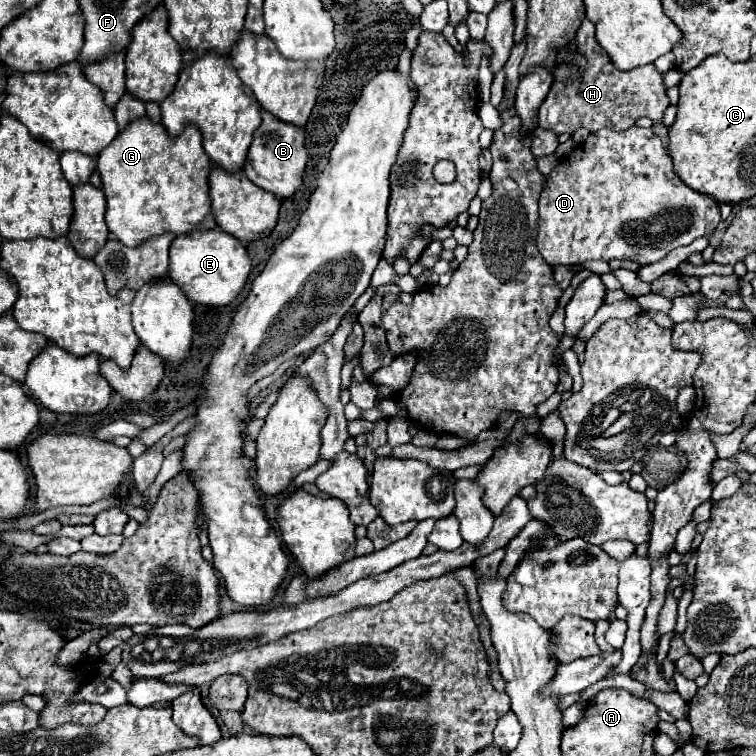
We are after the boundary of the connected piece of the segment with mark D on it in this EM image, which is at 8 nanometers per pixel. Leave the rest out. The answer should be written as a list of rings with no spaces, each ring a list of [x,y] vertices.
[[[632,126],[624,132],[614,132],[614,130],[608,130],[608,128],[602,128],[594,134],[590,134],[586,138],[584,144],[578,144],[568,156],[566,160],[562,160],[546,178],[546,188],[540,196],[540,228],[538,228],[538,238],[536,238],[536,246],[542,254],[542,258],[554,266],[554,264],[580,264],[580,262],[586,262],[586,260],[614,260],[614,258],[620,258],[620,260],[632,260],[632,262],[638,262],[638,264],[652,264],[652,262],[658,262],[662,260],[670,250],[678,248],[686,236],[690,236],[694,230],[694,238],[696,236],[710,236],[710,232],[718,226],[720,222],[720,210],[718,210],[718,202],[712,200],[710,196],[706,194],[700,194],[700,192],[692,192],[692,188],[688,188],[672,170],[672,160],[668,158],[664,146],[662,146],[662,140],[658,134],[654,134],[652,128],[638,128],[638,126]]]

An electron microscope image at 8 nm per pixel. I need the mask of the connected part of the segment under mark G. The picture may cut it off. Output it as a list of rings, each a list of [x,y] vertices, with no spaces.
[[[148,116],[132,120],[96,160],[102,190],[108,200],[106,224],[112,236],[126,246],[138,246],[156,234],[174,232],[178,236],[196,228],[202,230],[206,216],[208,226],[204,228],[214,228],[216,222],[210,214],[208,198],[210,166],[210,158],[202,148],[202,134],[194,124],[186,126],[174,138],[160,122]]]

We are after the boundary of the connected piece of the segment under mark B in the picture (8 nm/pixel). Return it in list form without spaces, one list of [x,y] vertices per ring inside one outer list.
[[[260,110],[260,116],[262,116],[262,122],[254,132],[254,138],[248,150],[248,160],[244,164],[244,172],[256,186],[284,200],[284,198],[290,198],[302,184],[302,174],[308,160],[308,154],[304,148],[304,132],[300,126],[286,124],[276,116],[272,116],[270,112]]]

